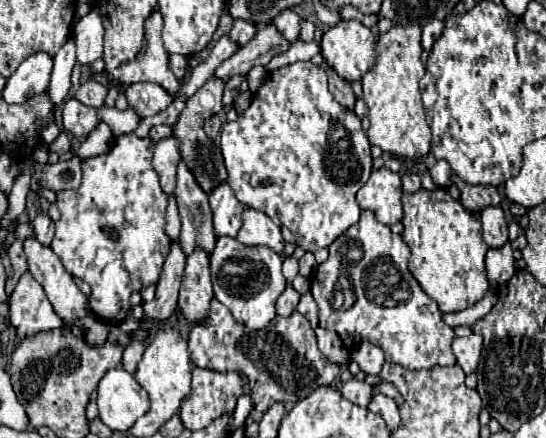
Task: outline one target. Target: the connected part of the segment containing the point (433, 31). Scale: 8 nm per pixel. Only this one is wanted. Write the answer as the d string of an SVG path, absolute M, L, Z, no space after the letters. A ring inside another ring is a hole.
M433 19L431 23L427 23L423 27L423 49L425 51L431 51L435 39L441 35L441 31L443 31L443 21L439 21L439 19Z

